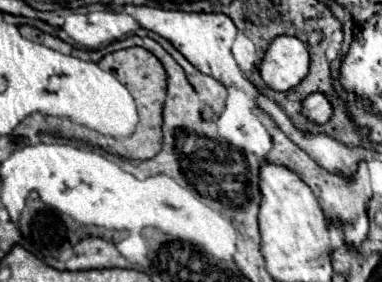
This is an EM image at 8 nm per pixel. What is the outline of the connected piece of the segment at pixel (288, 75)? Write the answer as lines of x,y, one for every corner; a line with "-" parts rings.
278,36
264,54
260,76
272,90
286,92
306,78
308,68
308,46
296,36

